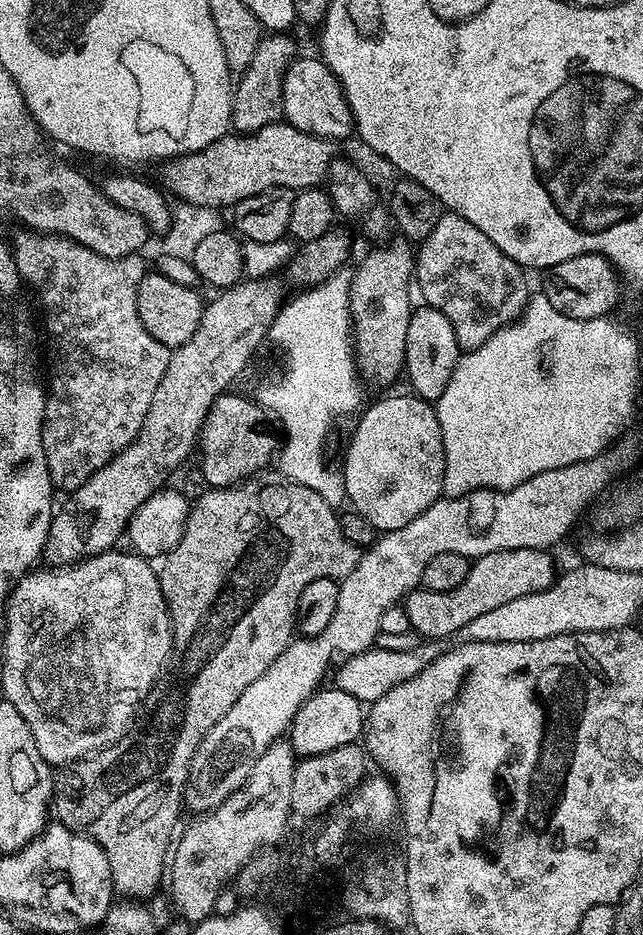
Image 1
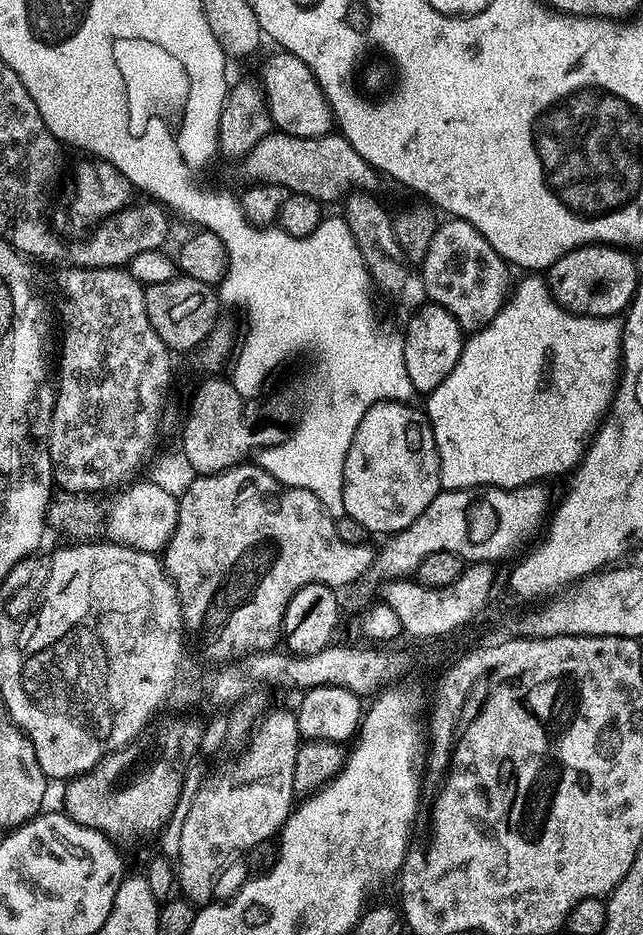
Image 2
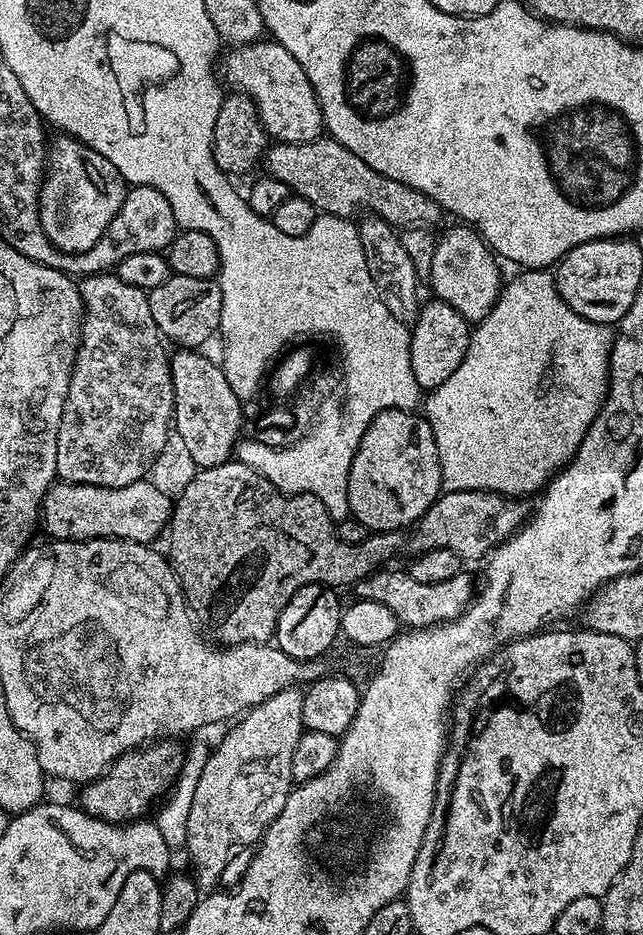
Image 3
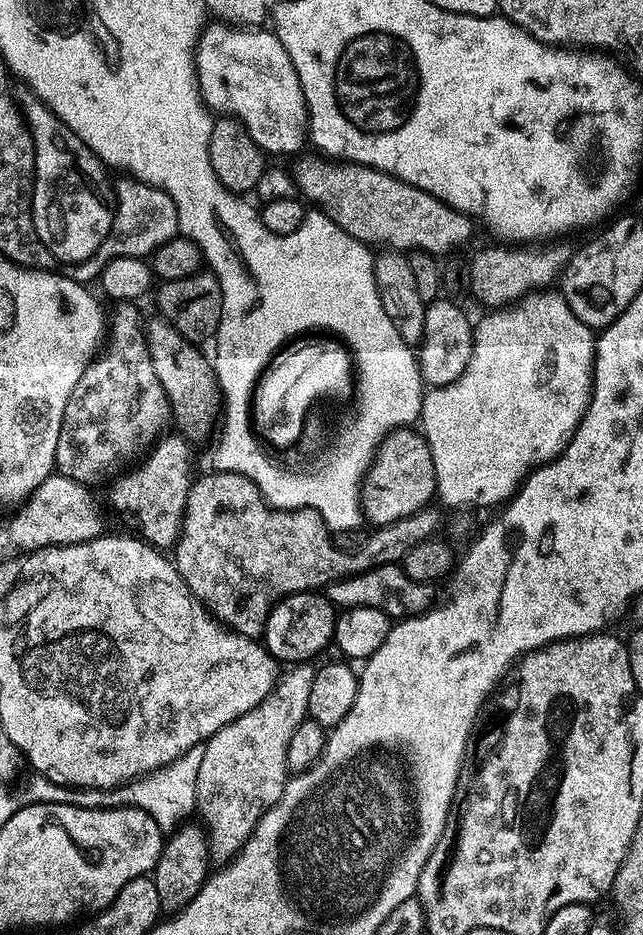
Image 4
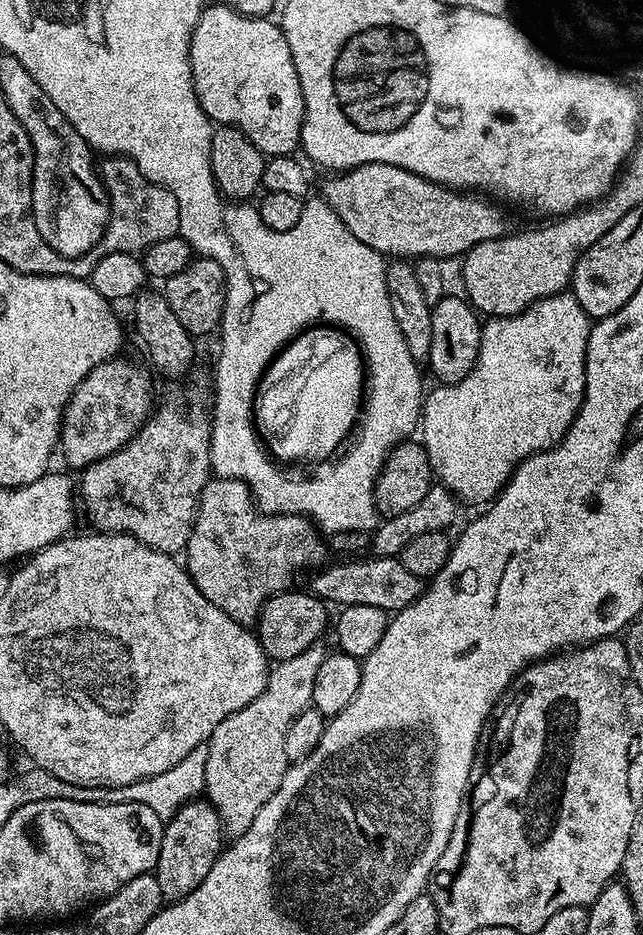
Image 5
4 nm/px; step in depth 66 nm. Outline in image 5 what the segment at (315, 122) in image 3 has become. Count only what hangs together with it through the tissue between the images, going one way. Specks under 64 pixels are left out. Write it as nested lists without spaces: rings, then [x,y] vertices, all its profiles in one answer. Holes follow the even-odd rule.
[[[222,2],[205,7],[192,31],[188,46],[188,61],[192,85],[202,110],[209,120],[220,126],[237,128],[265,157],[290,156],[300,148],[300,131],[304,125],[304,99],[290,54],[279,23],[268,18],[242,16],[232,12]]]

